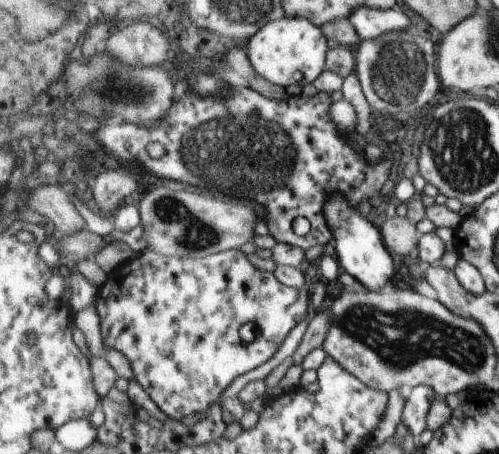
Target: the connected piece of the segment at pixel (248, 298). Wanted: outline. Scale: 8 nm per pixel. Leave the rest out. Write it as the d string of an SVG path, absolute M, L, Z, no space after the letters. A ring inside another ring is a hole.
M148 248L141 257L130 259L130 261L116 267L108 276L108 281L101 286L98 295L99 300L97 301L96 307L98 307L101 317L105 346L110 350L120 350L133 361L137 381L170 419L174 419L178 423L182 419L186 419L186 417L194 417L198 413L207 412L213 403L216 403L225 394L225 391L237 381L238 377L257 370L258 367L268 363L284 345L286 338L293 333L294 328L300 322L306 320L308 313L310 313L310 304L312 303L312 287L297 290L282 283L275 272L264 271L256 267L241 249L226 250L225 252L205 258L191 258L165 256ZM250 321L255 323L258 329L257 339L252 343L244 341L244 337L240 335L242 325L246 325Z

